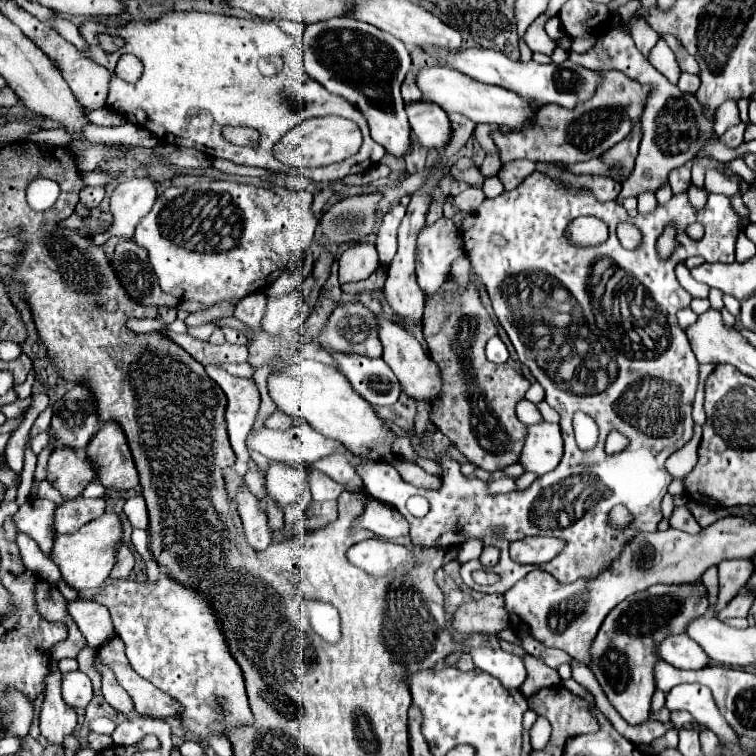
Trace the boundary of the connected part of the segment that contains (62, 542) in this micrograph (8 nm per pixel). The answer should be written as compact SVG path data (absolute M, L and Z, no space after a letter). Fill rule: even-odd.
M105 511L101 517L97 517L95 521L83 525L79 531L75 531L73 535L57 535L55 537L55 545L51 551L51 559L59 565L63 579L77 591L83 589L95 589L101 587L105 583L105 579L109 577L113 565L115 565L115 553L117 553L117 545L123 539L123 523L119 519L117 513Z

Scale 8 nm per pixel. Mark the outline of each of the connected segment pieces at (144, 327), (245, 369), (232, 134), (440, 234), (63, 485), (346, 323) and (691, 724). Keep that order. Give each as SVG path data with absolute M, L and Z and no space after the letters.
M155 317L155 319L130 319L127 322L127 327L133 329L135 333L151 333L151 331L159 331L165 327L165 323Z
M241 363L241 365L221 365L221 367L227 369L235 377L253 377L253 373L255 373L255 369L249 363Z
M225 127L223 129L225 131L225 139L231 143L235 143L235 145L245 145L245 127Z
M441 217L417 233L417 283L425 295L433 295L441 289L449 275L451 261L459 255L463 255L463 239L451 219Z
M55 449L47 463L47 481L61 493L63 499L75 499L85 485L95 479L93 465L87 463L83 453L73 449Z
M363 303L337 305L325 323L319 341L327 349L341 353L357 353L365 357L381 357L383 347L379 341L377 315Z
M671 711L671 723L677 729L699 729L699 725L685 711Z

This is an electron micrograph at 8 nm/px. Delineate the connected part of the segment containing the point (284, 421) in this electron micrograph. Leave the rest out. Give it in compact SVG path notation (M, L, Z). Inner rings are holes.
M275 411L275 413L265 421L265 425L267 425L269 429L281 429L281 431L285 431L285 429L291 427L291 417L285 415L285 413L281 413L281 411Z

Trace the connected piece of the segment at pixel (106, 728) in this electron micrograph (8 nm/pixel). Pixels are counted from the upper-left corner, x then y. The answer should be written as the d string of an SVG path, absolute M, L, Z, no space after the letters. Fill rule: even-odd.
M96 718L89 724L89 729L95 733L111 735L116 724L108 718Z

